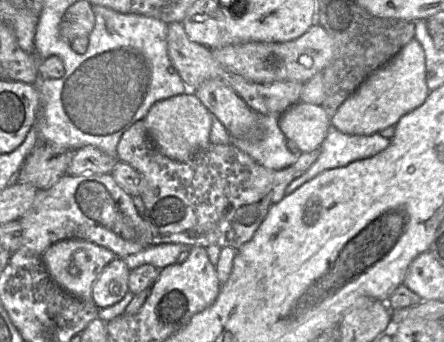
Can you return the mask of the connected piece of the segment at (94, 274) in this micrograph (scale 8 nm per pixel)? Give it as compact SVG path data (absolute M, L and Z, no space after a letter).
M67 239L48 247L42 255L43 263L64 290L83 300L92 301L92 286L106 265L117 256L109 249L89 241Z

